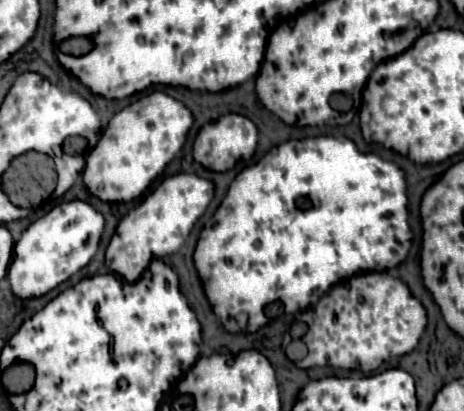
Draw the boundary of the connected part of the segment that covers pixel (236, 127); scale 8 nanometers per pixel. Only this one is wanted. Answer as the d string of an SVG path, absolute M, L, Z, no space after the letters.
M228 114L228 116L222 116L220 120L216 120L216 122L206 124L198 132L192 154L194 154L194 160L200 162L204 168L214 170L214 172L224 172L224 170L234 168L234 164L238 164L242 160L248 160L256 152L256 146L258 146L256 124L246 116Z

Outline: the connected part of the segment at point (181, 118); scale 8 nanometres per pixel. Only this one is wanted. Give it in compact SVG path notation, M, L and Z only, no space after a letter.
M152 92L126 106L110 120L100 142L88 154L84 170L86 188L104 202L130 202L138 198L180 152L192 122L190 108L164 92Z

